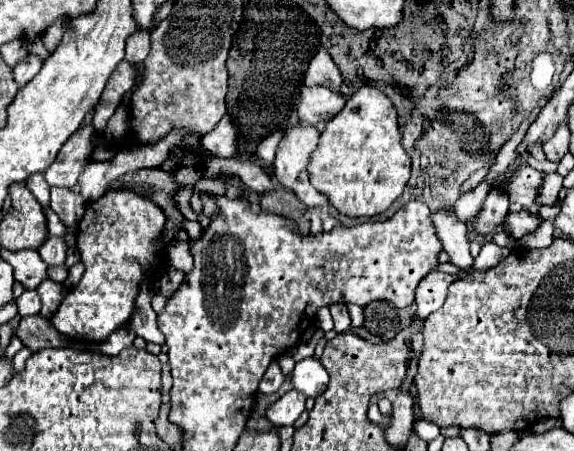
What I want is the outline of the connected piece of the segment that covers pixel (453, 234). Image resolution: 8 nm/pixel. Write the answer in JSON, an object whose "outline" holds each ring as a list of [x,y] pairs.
{"outline":[[[442,211],[434,215],[434,227],[442,241],[444,251],[450,255],[450,263],[458,269],[468,269],[474,259],[468,249],[468,227],[460,223],[452,211]]]}

